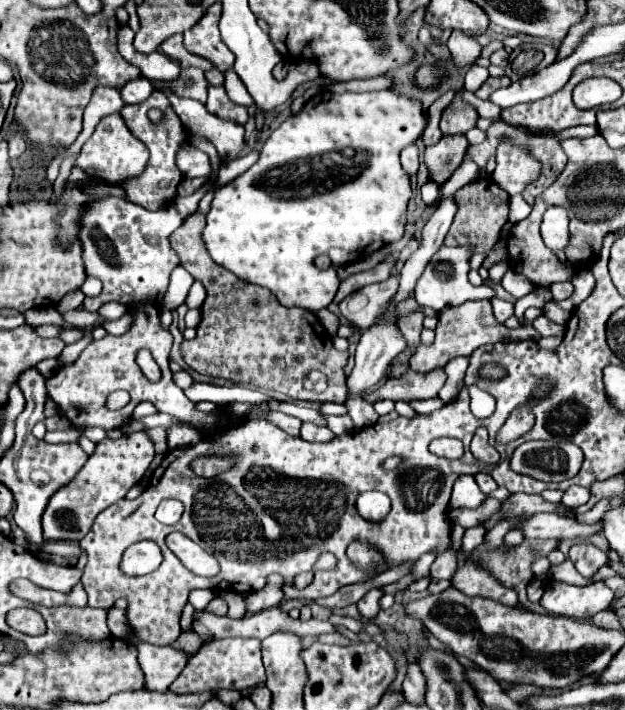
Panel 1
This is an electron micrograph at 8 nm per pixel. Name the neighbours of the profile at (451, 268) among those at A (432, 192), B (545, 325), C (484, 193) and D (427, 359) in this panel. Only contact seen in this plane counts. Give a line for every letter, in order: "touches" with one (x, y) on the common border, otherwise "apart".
A: apart
B: apart
C: touches (459, 246)
D: touches (464, 302)

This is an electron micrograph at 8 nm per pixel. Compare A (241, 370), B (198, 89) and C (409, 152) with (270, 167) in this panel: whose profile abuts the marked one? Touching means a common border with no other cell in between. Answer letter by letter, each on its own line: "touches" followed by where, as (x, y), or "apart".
A: touches (247, 280)
B: apart
C: touches (400, 161)

